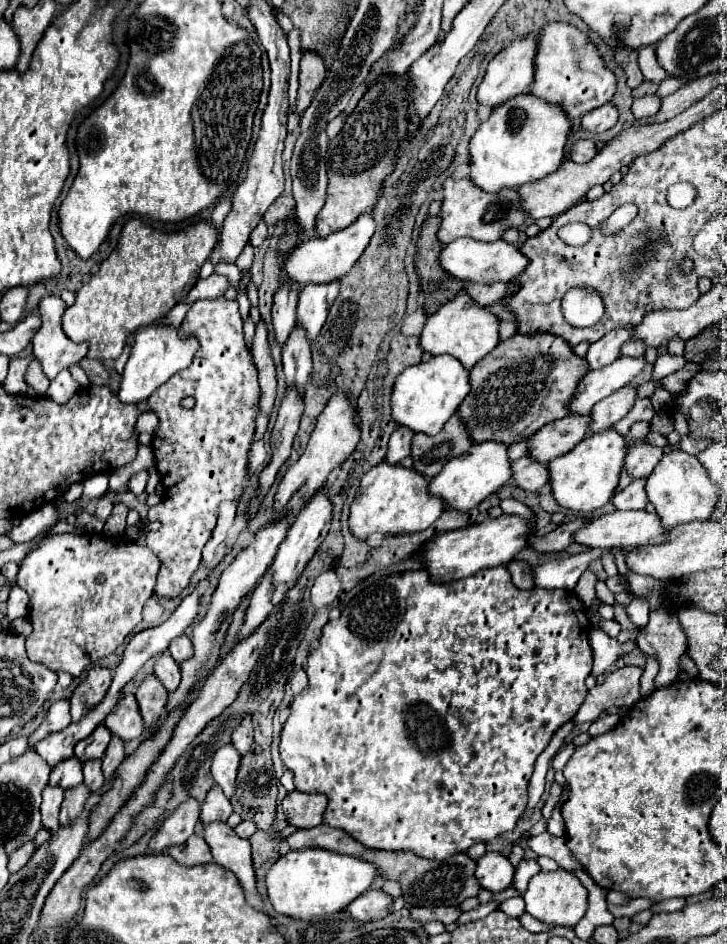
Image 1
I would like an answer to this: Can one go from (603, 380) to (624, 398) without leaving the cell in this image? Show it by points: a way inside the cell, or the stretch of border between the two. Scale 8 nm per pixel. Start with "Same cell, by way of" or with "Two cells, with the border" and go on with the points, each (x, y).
Two cells, with the border (590, 415), (593, 407), (599, 401), (606, 399), (615, 391), (630, 384)

